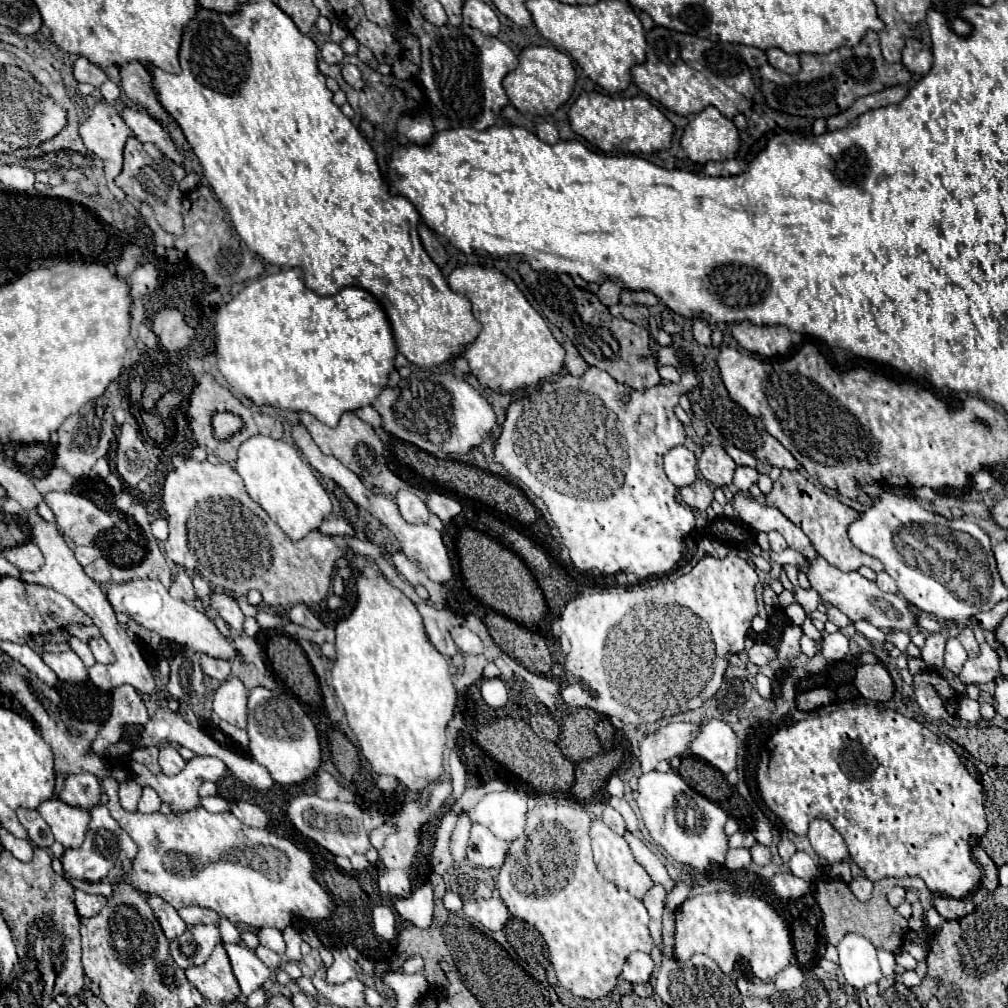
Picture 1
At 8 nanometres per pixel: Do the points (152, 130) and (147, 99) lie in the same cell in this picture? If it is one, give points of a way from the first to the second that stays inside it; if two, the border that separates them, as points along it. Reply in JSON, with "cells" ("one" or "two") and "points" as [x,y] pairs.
{"cells":"two","points":[[136,107],[145,110],[147,114],[150,114],[157,122],[160,122],[166,131],[170,133],[173,142],[185,153]]}

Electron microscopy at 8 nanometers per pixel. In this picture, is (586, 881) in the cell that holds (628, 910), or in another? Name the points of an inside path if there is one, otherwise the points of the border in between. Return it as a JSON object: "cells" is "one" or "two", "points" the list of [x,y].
{"cells":"one","points":[[609,907]]}

